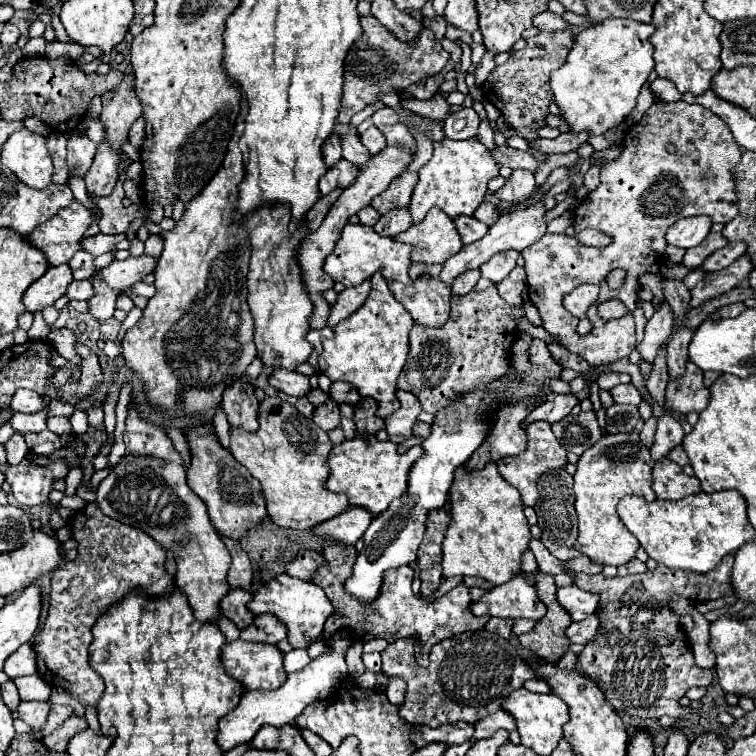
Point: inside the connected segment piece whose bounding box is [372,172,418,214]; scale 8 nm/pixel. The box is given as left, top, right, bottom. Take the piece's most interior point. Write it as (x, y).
(397, 195)

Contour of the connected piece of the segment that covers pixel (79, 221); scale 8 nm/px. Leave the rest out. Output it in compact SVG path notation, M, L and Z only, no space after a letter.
M78 200L62 208L58 216L52 216L46 224L34 228L28 236L32 246L42 250L52 266L66 264L78 250L84 232L94 224L98 216Z

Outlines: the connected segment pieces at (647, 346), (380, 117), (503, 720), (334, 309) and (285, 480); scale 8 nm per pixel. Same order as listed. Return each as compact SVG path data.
M662 302L662 306L654 312L654 316L648 320L646 324L646 334L642 338L642 342L636 346L636 350L640 352L642 360L646 362L654 362L660 346L664 344L664 340L670 336L672 326L674 326L674 314L672 308Z
M382 108L378 110L374 116L372 116L372 122L374 126L382 126L382 124L396 124L400 118L398 114L392 110L392 108Z
M498 710L498 712L486 716L484 720L476 722L476 724L474 724L474 740L488 738L488 736L492 736L496 730L500 730L500 728L502 728L502 730L508 730L508 732L516 730L516 720L514 720L512 716L508 716L508 712L504 712L504 710Z
M366 280L366 282L362 282L360 286L354 286L354 288L344 288L344 290L338 294L336 302L330 304L330 316L328 316L328 320L326 320L328 326L330 326L330 328L336 326L340 320L344 320L344 318L348 318L352 312L356 312L356 310L364 304L368 292L370 292L370 280Z
M266 396L260 402L258 422L260 428L256 432L230 428L228 450L262 484L266 512L274 524L282 528L308 530L344 512L348 498L332 494L322 486L328 478L326 458L332 450L328 434L278 396Z

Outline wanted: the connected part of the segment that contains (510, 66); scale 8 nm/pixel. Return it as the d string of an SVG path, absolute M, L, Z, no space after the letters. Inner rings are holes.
M572 30L562 32L540 32L538 36L526 40L526 46L514 54L510 54L508 62L502 66L496 66L486 82L480 86L486 100L490 100L504 118L504 124L512 128L518 136L526 138L528 142L538 138L538 130L546 126L548 106L554 102L552 90L550 90L550 72L556 70L566 62L566 56L574 44Z

